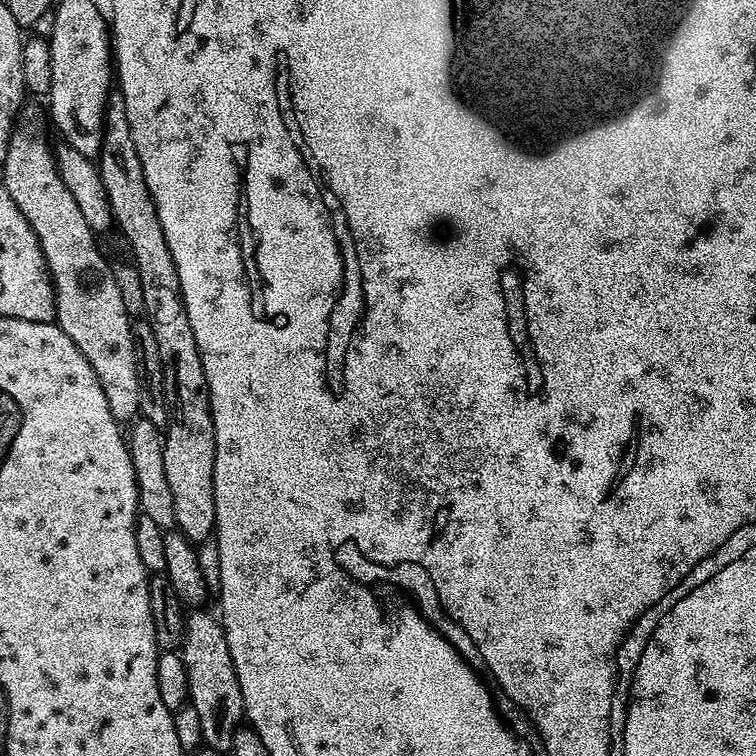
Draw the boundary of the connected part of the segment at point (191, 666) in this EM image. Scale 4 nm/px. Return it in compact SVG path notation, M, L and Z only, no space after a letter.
M192 610L184 620L184 638L178 649L188 679L190 707L202 722L204 744L211 746L217 754L224 754L232 747L236 729L245 719L242 692L230 658L230 646L226 646L224 625L215 615L205 610Z

